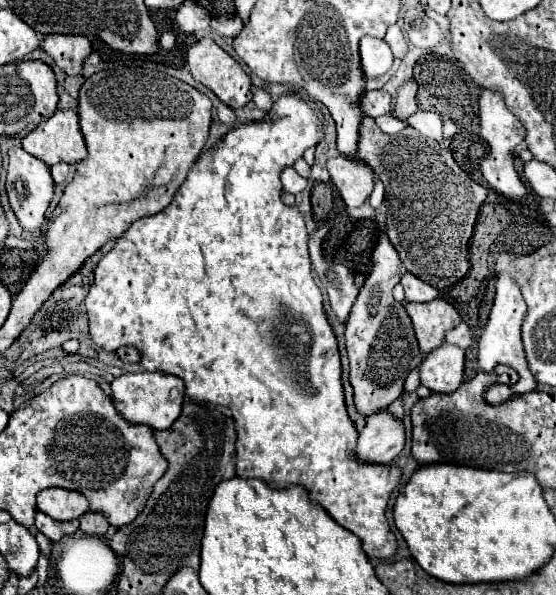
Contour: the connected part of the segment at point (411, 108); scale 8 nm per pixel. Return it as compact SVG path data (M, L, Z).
M409 81L401 87L397 99L395 99L395 109L393 109L393 117L407 121L415 111L417 111L417 101L415 101L415 93L417 93L417 83Z

